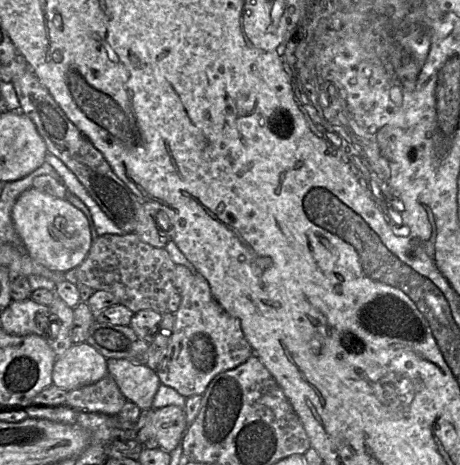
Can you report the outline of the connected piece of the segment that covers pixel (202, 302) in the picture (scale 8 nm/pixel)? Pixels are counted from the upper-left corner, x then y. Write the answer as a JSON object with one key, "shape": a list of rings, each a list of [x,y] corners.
{"shape":[[[194,273],[190,290],[182,295],[174,315],[173,334],[155,372],[161,384],[175,389],[185,398],[202,396],[216,375],[239,366],[254,355],[239,319],[229,315],[219,305],[207,280],[200,274]]]}

